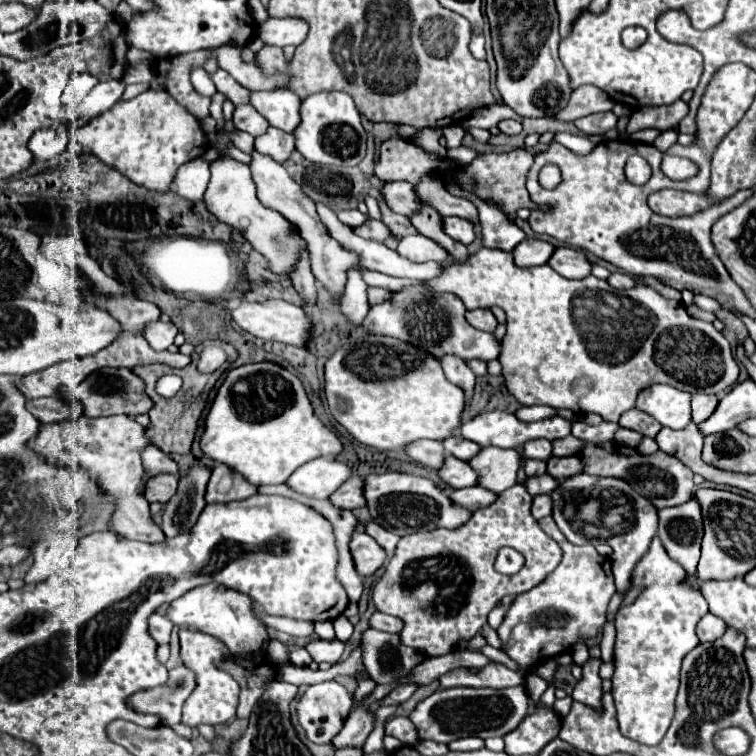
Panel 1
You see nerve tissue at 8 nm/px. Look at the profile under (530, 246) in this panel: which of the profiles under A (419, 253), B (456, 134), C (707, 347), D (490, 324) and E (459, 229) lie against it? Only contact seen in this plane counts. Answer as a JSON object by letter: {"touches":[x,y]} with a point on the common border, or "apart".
{"A":"apart","B":"apart","C":{"touches":[520,266]},"D":"apart","E":"apart"}

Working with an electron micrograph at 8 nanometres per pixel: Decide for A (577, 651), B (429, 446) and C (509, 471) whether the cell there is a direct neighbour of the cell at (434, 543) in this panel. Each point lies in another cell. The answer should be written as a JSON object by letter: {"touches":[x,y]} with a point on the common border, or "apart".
{"A":"apart","B":"apart","C":{"touches":[507,487]}}

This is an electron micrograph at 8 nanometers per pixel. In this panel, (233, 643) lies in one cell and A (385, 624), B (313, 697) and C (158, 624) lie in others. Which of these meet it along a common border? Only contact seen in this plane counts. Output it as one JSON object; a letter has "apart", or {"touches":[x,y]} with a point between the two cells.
{"A":"apart","B":"apart","C":{"touches":[170,620]}}

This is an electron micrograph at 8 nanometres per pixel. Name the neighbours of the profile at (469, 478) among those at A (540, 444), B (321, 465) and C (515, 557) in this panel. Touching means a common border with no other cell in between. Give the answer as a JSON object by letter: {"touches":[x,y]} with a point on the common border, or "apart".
{"A":"apart","B":"apart","C":"apart"}

